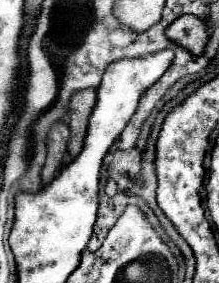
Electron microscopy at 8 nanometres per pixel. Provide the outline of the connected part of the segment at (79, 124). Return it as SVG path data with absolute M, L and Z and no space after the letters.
M93 89L79 91L71 97L71 105L69 105L69 127L71 127L69 157L71 159L75 159L83 149L83 141L87 135L87 123L95 107L95 99L97 99L97 93Z

